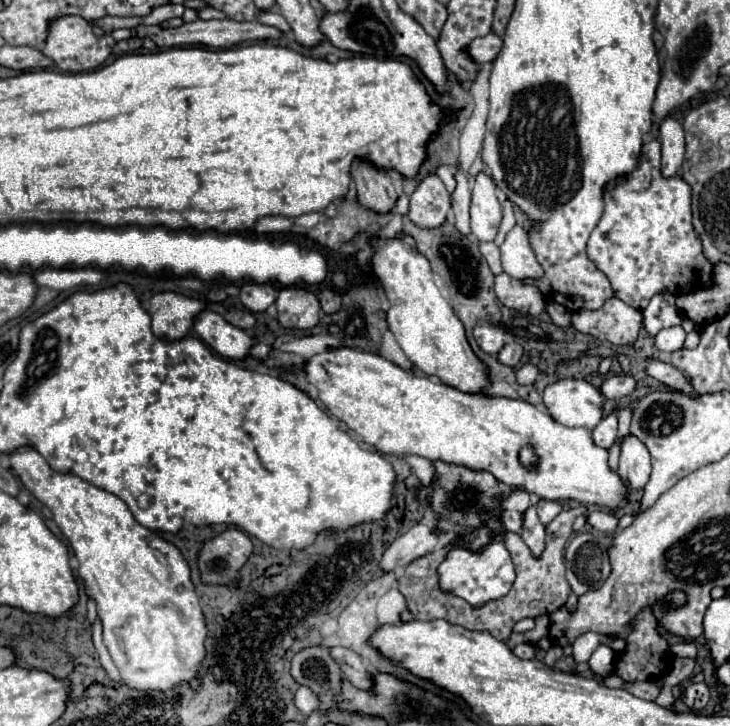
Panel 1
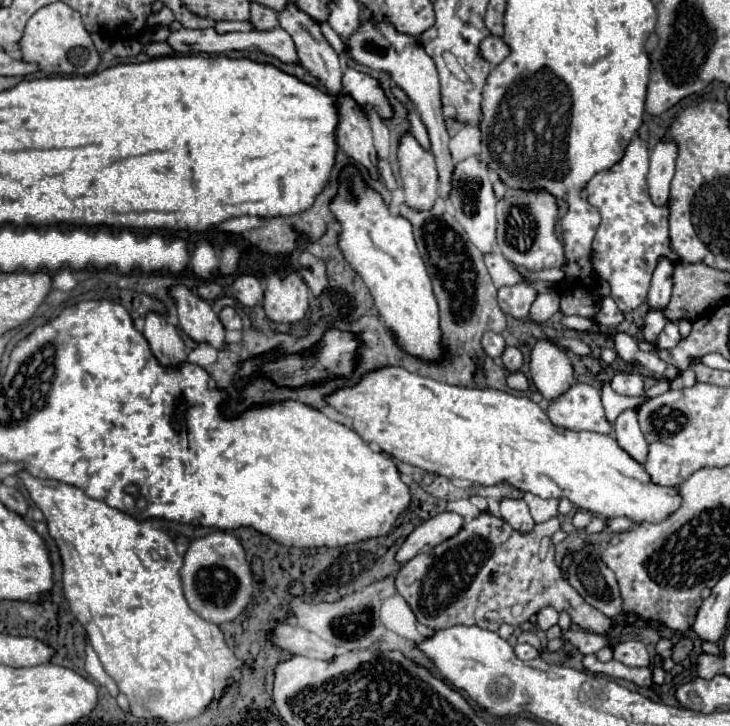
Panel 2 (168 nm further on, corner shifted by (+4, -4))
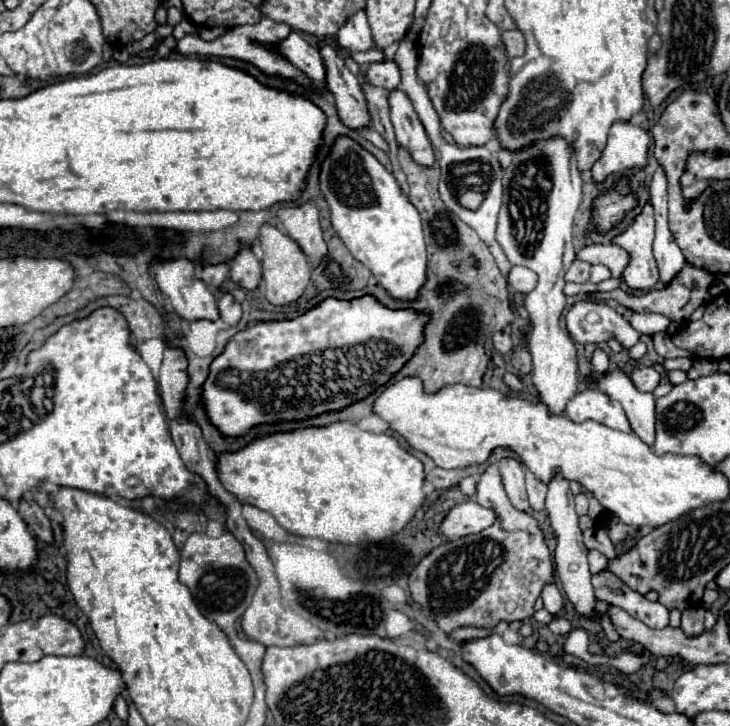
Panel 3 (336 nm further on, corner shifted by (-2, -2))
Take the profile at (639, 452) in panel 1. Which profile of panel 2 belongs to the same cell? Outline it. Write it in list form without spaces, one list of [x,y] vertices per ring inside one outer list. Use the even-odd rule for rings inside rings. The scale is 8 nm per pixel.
[[[625,409],[615,419],[615,439],[619,445],[639,463],[645,463],[647,459],[647,441],[639,429],[637,421],[637,409]]]

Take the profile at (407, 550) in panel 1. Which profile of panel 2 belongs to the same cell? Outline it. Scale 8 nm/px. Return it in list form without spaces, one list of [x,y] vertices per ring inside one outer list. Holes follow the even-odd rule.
[[[451,511],[439,513],[433,519],[421,523],[397,551],[397,561],[407,563],[419,553],[429,553],[435,545],[443,543],[445,539],[457,535],[463,527],[463,517]]]

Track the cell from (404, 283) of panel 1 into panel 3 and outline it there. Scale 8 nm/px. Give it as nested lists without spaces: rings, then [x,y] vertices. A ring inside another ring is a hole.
[[[341,137],[331,147],[327,159],[321,165],[319,185],[325,201],[331,209],[331,223],[335,233],[341,237],[351,255],[363,263],[377,279],[377,283],[399,301],[415,301],[419,289],[427,281],[427,251],[423,241],[423,229],[419,221],[419,211],[401,195],[395,177],[365,149],[361,149],[349,137]]]

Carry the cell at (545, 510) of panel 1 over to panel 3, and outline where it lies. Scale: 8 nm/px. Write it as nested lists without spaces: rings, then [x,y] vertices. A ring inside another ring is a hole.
[[[525,471],[525,481],[527,481],[527,495],[533,511],[545,511],[545,495],[547,495],[547,485],[543,485],[531,471]]]

